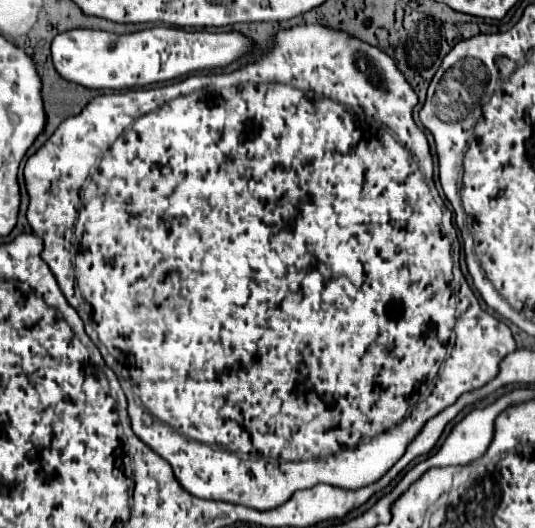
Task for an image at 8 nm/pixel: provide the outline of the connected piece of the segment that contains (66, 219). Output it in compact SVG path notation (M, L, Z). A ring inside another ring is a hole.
M300 25L300 27L284 29L284 31L280 31L276 35L276 41L278 43L276 43L274 51L266 53L266 57L262 57L256 63L240 67L234 73L226 73L226 75L214 75L214 73L212 75L190 75L184 81L176 81L176 83L170 83L170 85L164 85L164 87L128 89L124 93L98 95L82 109L80 115L68 117L64 123L60 123L60 127L54 131L54 135L28 159L28 163L24 167L26 191L28 191L28 197L30 197L26 217L28 217L28 223L34 229L34 233L44 241L42 259L46 261L50 271L54 273L60 289L64 291L64 296L68 299L68 303L78 311L80 319L84 321L86 334L99 349L106 365L112 370L122 369L122 377L132 389L132 391L124 391L124 393L126 393L126 399L128 399L128 415L130 415L134 433L152 451L156 451L162 459L166 459L170 463L178 483L188 493L192 493L196 497L202 497L202 499L236 503L236 505L244 505L244 507L258 509L258 511L276 509L276 507L284 505L294 495L294 491L308 489L308 487L314 487L318 483L326 483L326 485L334 485L334 487L342 487L342 489L362 489L362 487L368 487L370 483L376 483L406 453L408 443L414 441L414 437L426 425L428 419L432 419L434 415L444 411L460 395L470 393L470 391L474 391L478 387L484 387L486 383L496 379L496 375L500 371L500 361L506 355L510 355L510 353L514 353L518 349L508 325L502 319L496 319L494 315L482 311L478 299L474 297L472 289L468 287L468 283L464 279L459 262L461 242L457 230L453 229L455 228L452 220L453 215L446 207L444 199L434 189L434 179L432 179L434 167L432 167L432 155L428 151L428 141L426 141L426 135L420 131L420 127L412 119L412 109L418 103L418 97L412 91L412 87L408 85L406 77L394 65L394 61L388 55L384 55L384 51L380 51L380 49L376 49L376 47L372 47L372 45L360 41L360 39L352 39L346 33L332 31L332 29L320 27L320 25ZM380 301L386 301L388 303L386 307L390 307L392 313L396 313L396 315L400 315L400 319L402 317L404 319L402 321L400 319L378 319L378 315L382 315L382 307L378 307ZM380 323L390 323L390 327L386 327L386 333L384 333L388 349L380 349L380 331L382 331Z

